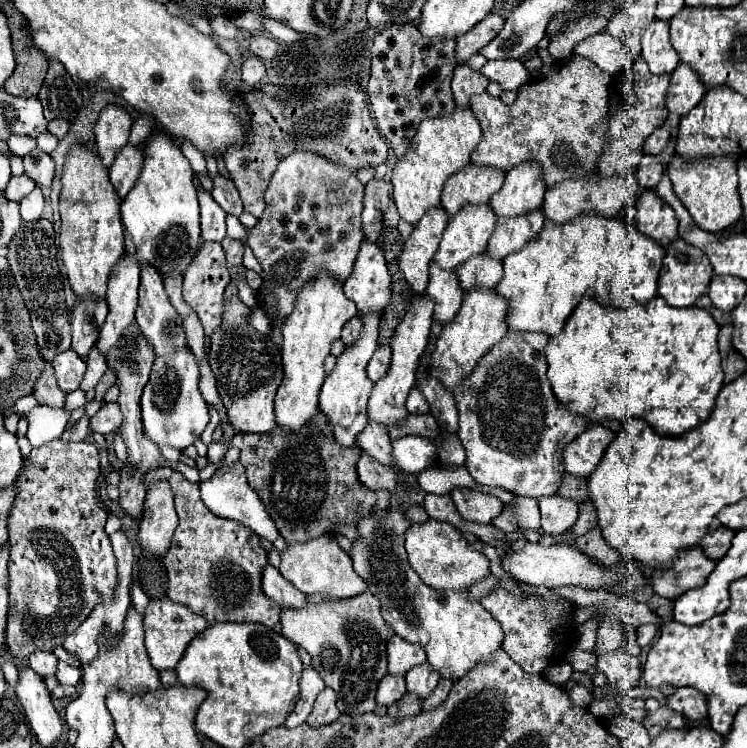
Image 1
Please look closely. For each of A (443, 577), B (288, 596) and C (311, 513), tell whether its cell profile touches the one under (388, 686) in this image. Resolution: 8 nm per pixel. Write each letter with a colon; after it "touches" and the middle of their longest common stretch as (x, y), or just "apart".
A: apart
B: apart
C: apart

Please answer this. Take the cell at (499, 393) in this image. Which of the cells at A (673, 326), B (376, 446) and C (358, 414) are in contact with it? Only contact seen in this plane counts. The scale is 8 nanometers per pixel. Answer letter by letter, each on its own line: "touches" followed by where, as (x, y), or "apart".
A: touches (553, 390)
B: apart
C: apart

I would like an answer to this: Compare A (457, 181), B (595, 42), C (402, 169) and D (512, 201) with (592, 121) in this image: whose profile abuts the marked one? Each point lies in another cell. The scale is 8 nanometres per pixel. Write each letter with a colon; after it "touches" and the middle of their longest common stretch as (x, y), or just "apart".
A: touches (488, 165)
B: touches (594, 64)
C: touches (480, 128)
D: touches (538, 164)

